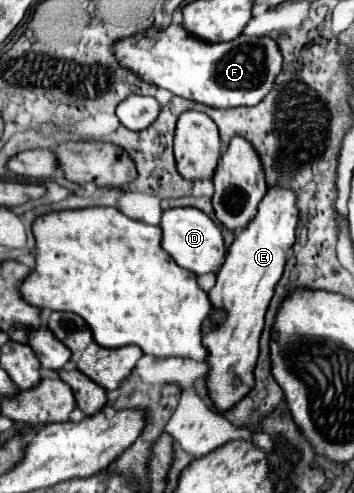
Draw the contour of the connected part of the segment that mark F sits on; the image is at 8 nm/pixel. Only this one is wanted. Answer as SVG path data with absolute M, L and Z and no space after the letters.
M174 22L166 30L150 28L116 44L116 56L124 68L130 68L146 82L170 90L180 98L188 98L212 108L256 106L272 90L282 70L282 54L278 44L268 36L246 36L230 42L210 44L200 40Z

